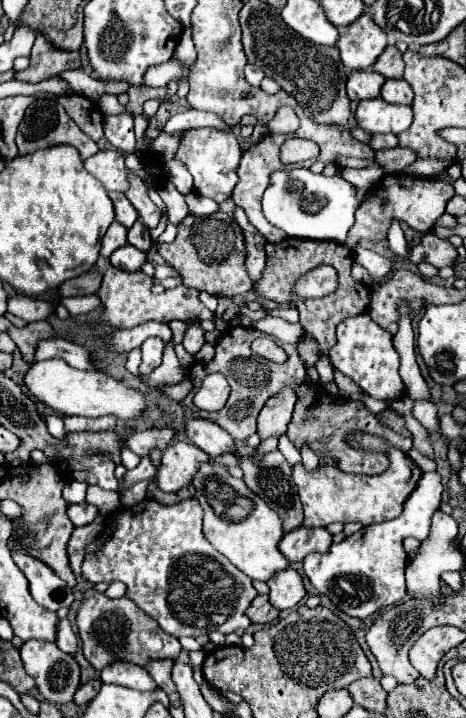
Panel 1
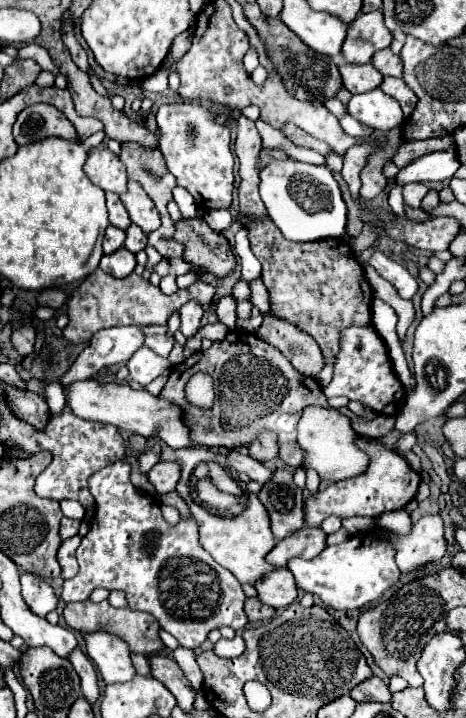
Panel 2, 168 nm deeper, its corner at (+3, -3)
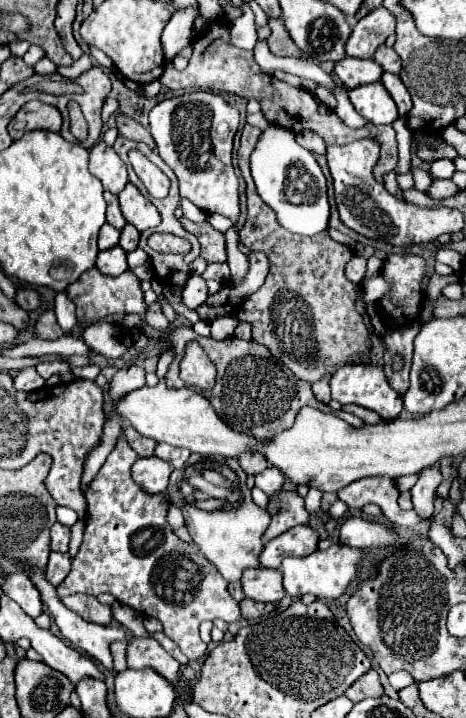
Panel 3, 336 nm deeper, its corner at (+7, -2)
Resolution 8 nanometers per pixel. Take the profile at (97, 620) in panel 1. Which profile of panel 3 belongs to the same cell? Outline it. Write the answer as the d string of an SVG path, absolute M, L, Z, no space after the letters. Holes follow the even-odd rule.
M72 595L72 597L64 597L62 603L68 609L72 609L74 613L78 613L80 617L84 617L84 621L98 623L98 625L108 625L112 621L112 609L110 609L110 605L102 605L92 595Z

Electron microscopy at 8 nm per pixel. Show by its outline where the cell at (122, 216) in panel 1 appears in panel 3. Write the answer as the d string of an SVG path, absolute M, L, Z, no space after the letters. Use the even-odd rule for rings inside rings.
M104 191L104 199L106 199L106 203L108 203L106 221L108 221L112 227L116 227L116 229L124 229L126 219L124 219L120 207L118 207L118 197L112 195L112 193L108 193L108 191Z

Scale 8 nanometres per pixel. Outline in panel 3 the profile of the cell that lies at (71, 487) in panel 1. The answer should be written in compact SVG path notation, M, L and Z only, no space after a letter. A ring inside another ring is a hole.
M58 507L56 509L56 515L58 515L58 521L62 523L62 525L74 525L76 523L76 511L72 511L72 509L68 509L68 507Z

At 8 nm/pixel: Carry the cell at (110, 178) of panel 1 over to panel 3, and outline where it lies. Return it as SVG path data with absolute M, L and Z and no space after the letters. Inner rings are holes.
M98 141L90 149L90 173L94 177L98 177L104 185L104 189L110 193L120 193L128 183L128 173L126 173L124 161L104 141Z

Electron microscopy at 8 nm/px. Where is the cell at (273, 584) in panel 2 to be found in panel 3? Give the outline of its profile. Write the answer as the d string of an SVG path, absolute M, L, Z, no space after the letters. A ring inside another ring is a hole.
M246 569L242 573L242 589L248 599L260 603L278 603L286 597L286 589L282 585L282 573L278 569Z

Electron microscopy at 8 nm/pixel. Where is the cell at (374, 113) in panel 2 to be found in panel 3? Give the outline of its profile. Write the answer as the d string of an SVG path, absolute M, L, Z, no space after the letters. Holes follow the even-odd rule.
M380 81L356 87L348 91L348 97L354 109L374 125L390 125L398 119L396 103Z

